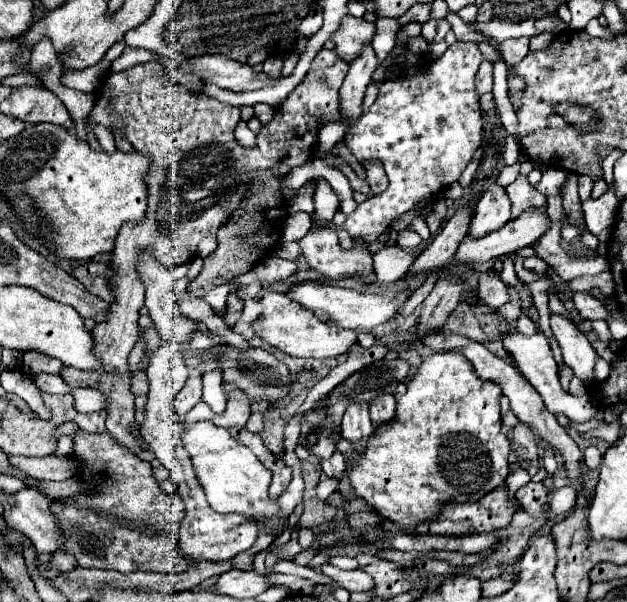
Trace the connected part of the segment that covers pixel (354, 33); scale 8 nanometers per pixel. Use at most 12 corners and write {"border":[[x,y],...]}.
{"border":[[343,17],[331,35],[335,53],[351,61],[375,23]]}

